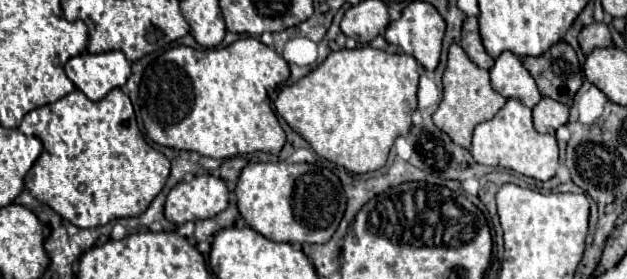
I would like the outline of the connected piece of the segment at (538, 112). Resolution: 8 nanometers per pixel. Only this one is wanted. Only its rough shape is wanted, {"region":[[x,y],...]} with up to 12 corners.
{"region":[[541,98],[533,108],[537,132],[555,134],[567,124],[569,106]]}

